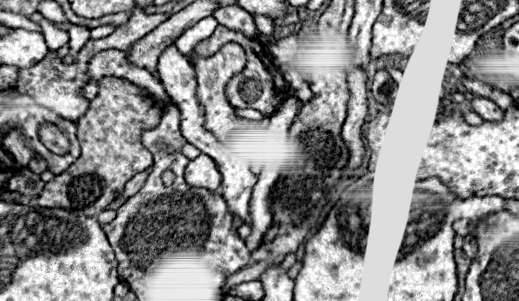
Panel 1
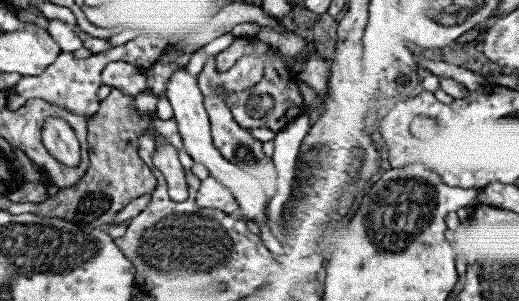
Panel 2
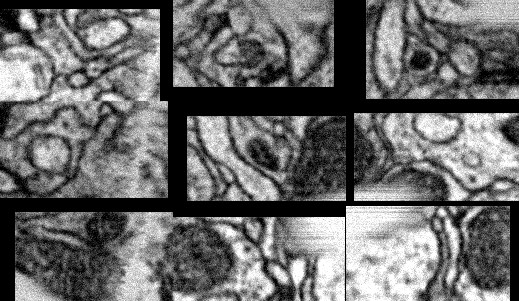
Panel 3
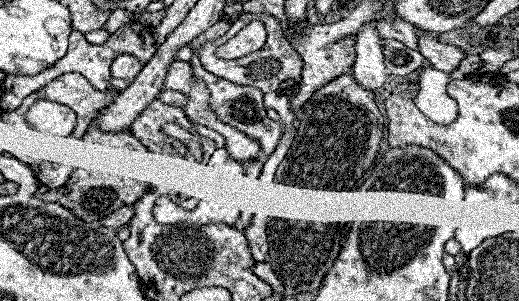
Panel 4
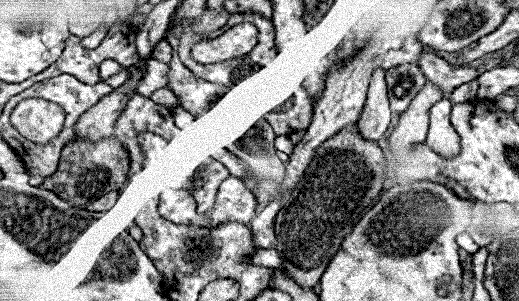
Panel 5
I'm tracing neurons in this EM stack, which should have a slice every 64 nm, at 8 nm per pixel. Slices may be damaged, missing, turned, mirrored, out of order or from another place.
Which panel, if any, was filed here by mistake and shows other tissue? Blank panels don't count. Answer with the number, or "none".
none

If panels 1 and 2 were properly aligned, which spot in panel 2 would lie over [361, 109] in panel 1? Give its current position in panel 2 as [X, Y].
[378, 104]

